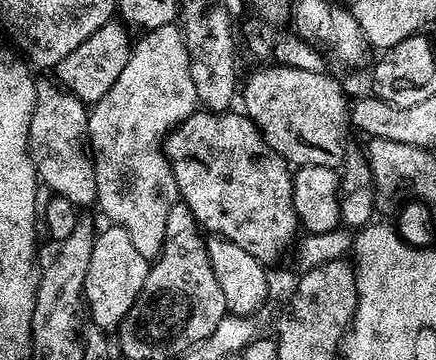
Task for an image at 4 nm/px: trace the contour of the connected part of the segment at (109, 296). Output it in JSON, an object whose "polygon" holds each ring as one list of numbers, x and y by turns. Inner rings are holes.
{"polygon":[[110,224,107,227,107,230,97,231,88,276,84,276,84,292,89,321,103,332,114,332,128,316,132,304,136,304,150,271,150,262,140,256,136,244,132,244,132,236,122,226]]}

